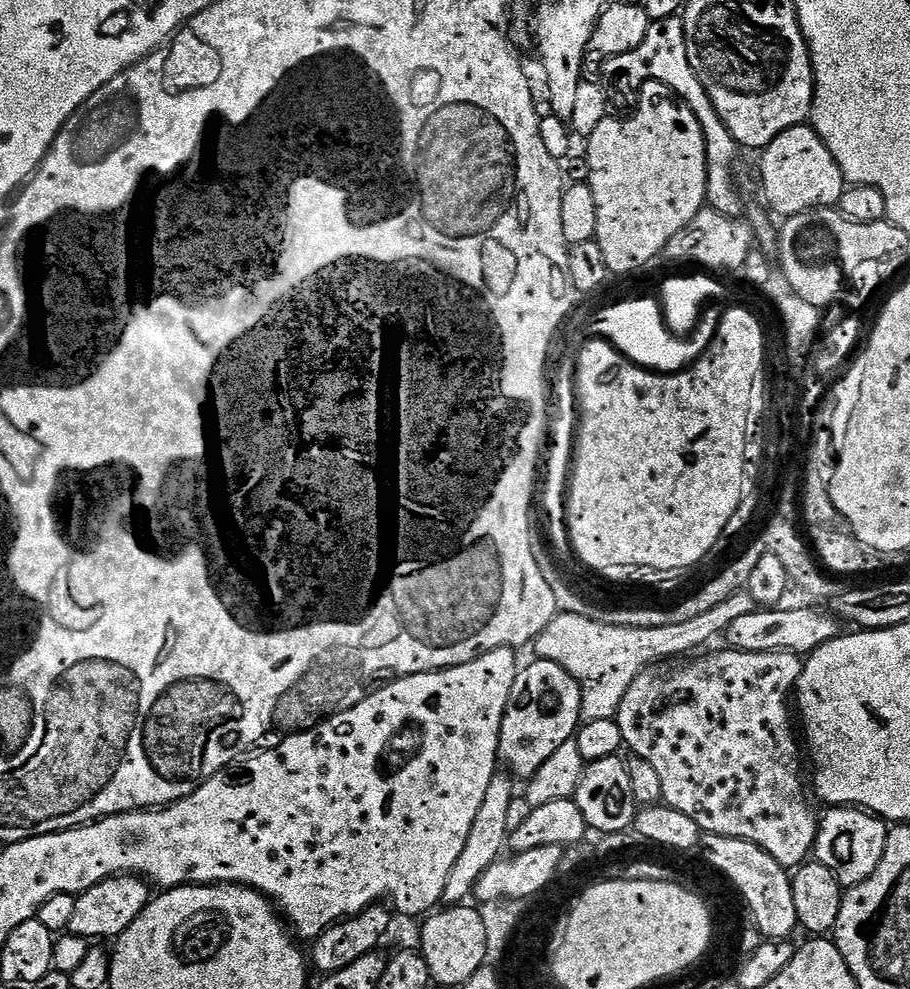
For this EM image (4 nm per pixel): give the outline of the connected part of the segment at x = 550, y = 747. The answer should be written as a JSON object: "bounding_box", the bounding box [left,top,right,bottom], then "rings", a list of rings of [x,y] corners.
{"bounding_box":[499,658,582,778],"rings":[[[539,658],[533,661],[517,671],[500,727],[499,759],[516,778],[532,777],[563,744],[575,737],[582,720],[579,682],[558,662]]]}

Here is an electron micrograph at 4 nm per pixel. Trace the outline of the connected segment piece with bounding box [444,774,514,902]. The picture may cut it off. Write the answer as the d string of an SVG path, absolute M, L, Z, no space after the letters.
M497 774L492 777L490 786L486 786L486 798L482 798L482 806L478 810L478 818L474 818L474 826L470 826L470 838L454 866L454 870L448 879L448 885L444 891L444 900L448 902L464 902L469 895L473 895L475 886L479 882L484 871L491 864L501 859L500 852L510 840L507 830L506 818L509 817L510 804L514 797L512 791L513 777L508 774Z

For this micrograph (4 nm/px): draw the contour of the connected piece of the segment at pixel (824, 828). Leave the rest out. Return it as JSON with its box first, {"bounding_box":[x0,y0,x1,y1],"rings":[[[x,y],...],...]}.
{"bounding_box":[815,806,889,889],"rings":[[[832,806],[818,824],[815,863],[833,872],[845,889],[866,882],[880,868],[888,845],[889,825],[881,817],[855,806]]]}

